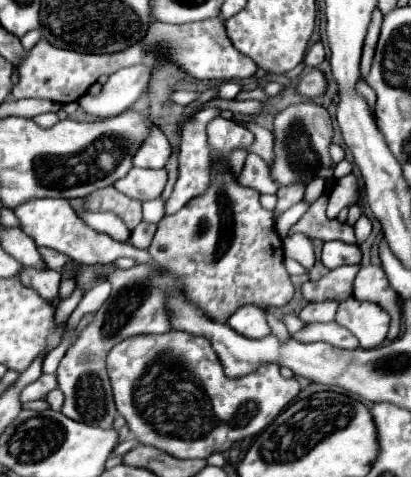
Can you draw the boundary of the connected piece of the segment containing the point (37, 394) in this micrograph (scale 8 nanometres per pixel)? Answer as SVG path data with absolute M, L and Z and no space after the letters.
M43 374L39 380L35 380L33 384L25 386L25 388L21 390L19 400L21 400L21 404L31 402L31 400L41 400L41 398L45 398L53 388L57 388L57 376L55 376L55 374Z

